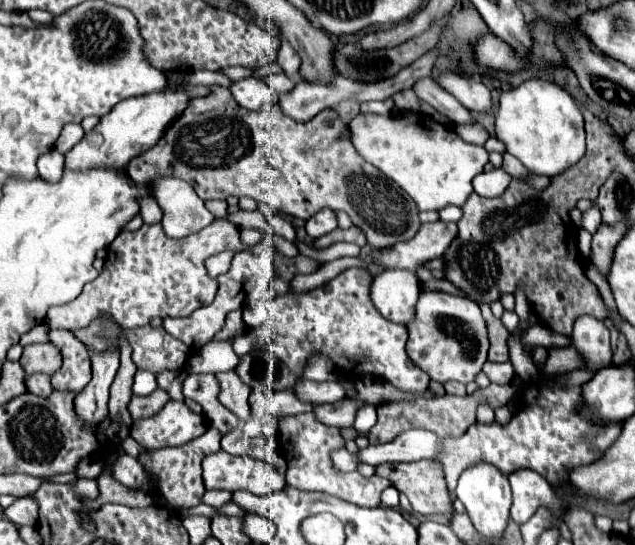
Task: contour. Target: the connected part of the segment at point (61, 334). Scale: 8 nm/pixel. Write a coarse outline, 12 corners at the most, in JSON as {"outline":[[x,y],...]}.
{"outline":[[67,329],[47,337],[63,357],[53,389],[81,391],[91,381],[85,347]]}

